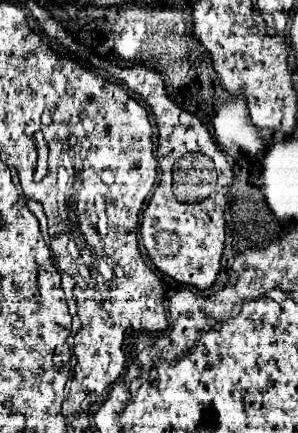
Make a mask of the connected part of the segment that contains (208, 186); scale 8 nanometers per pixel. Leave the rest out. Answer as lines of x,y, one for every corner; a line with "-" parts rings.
134,65
130,71
130,87
142,95
142,99
150,105
156,125
160,129
158,135
158,163
160,163
160,183
154,189
152,201
148,203
148,207
144,209
144,219
140,225
140,233
142,233
142,243
148,251
148,257
152,259
152,263
166,275
170,275
172,279
176,279
178,283
186,283
192,285
200,291
208,289
218,273
222,271
220,267
220,259
222,259
222,251
224,251
224,209
228,203
228,191
232,185
230,179
230,163
226,159
226,155
220,151
220,147
216,145
216,141
212,139
208,127
194,115
188,113
186,109
178,107
164,89
164,81
162,75
158,71
150,71
152,75
148,77
148,67
144,65

